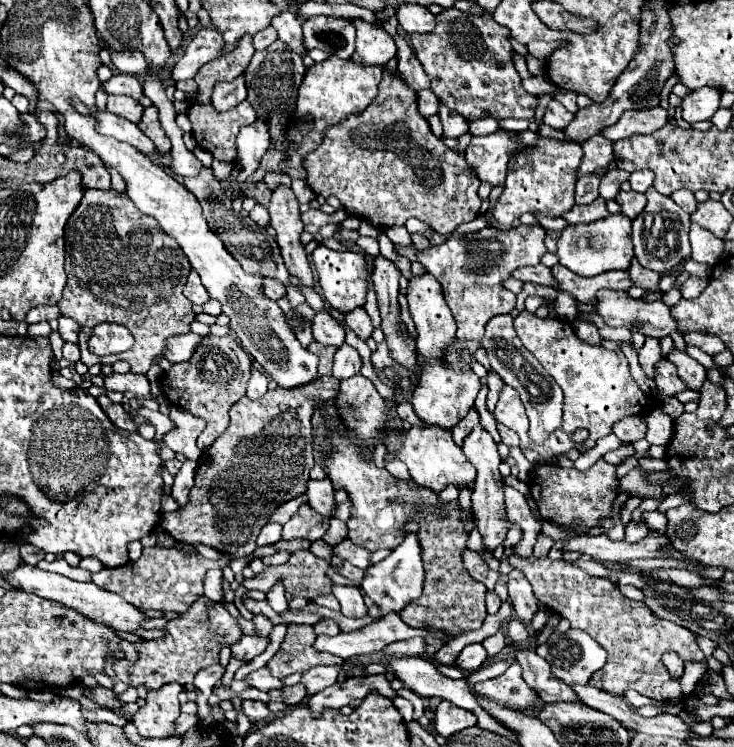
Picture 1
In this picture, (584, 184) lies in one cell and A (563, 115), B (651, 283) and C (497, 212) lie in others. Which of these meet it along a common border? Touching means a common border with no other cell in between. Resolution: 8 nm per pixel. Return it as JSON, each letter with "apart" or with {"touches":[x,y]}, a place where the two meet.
{"A":"apart","B":"apart","C":{"touches":[574,190]}}

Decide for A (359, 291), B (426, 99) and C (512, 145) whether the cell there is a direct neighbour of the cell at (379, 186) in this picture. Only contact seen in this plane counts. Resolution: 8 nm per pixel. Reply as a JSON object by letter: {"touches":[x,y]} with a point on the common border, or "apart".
{"A":"apart","B":{"touches":[418,106]},"C":{"touches":[471,167]}}

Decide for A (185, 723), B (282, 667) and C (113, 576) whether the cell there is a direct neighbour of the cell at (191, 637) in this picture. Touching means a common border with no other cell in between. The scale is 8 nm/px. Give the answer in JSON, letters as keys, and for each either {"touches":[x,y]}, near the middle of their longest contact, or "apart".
{"A":"apart","B":"apart","C":{"touches":[192,604]}}

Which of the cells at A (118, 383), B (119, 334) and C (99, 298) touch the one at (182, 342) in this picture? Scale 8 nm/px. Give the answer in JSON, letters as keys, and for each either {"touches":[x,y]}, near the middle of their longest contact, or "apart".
{"A":"apart","B":"apart","C":{"touches":[172,338]}}

